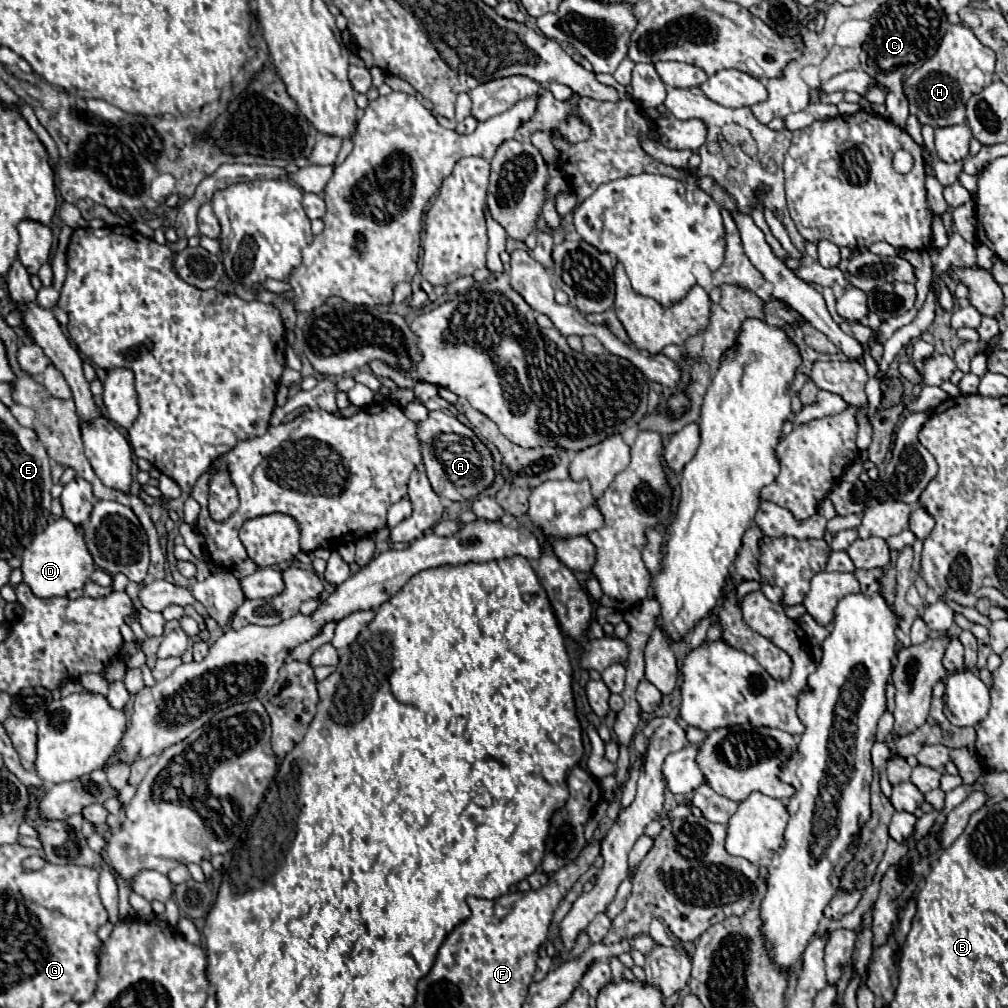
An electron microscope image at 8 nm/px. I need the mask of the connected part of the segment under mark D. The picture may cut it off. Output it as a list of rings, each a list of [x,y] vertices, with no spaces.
[[[58,517],[32,541],[32,547],[22,555],[22,571],[24,583],[30,585],[36,597],[64,597],[72,589],[84,587],[94,571],[94,561],[86,545],[84,527],[68,521],[66,517]]]

